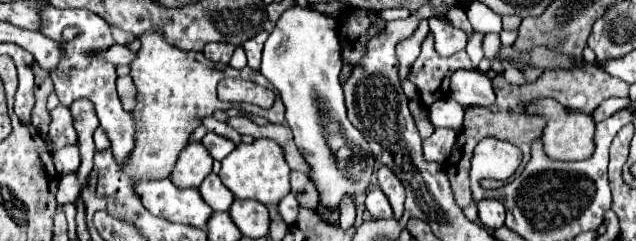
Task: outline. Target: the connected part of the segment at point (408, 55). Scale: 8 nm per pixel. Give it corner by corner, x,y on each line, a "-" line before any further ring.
422,20
420,26
418,26
418,30
408,40
404,40
404,42
400,42
396,46
396,54
398,54
398,60
400,60
400,80
406,80
408,68
412,66
412,62
420,54
420,44
428,36
428,32
430,32
428,20

